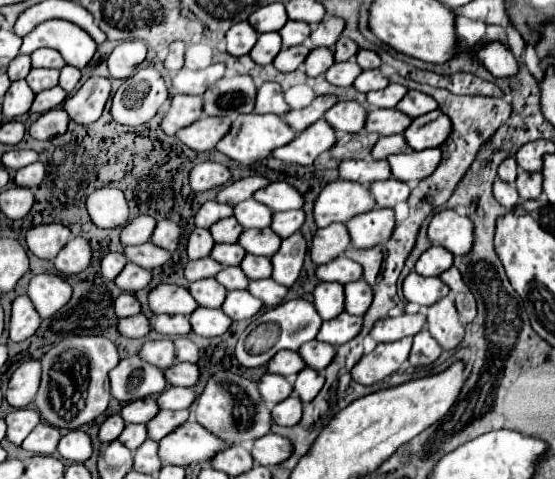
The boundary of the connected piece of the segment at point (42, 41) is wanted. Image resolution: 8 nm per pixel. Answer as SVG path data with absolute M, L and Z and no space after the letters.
M47 20L23 38L21 54L31 54L39 48L59 50L67 64L75 68L85 68L91 62L97 44L85 30L69 24L67 20Z

